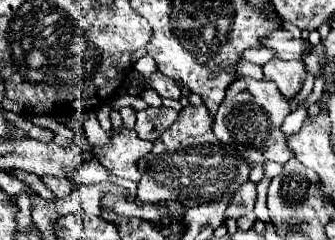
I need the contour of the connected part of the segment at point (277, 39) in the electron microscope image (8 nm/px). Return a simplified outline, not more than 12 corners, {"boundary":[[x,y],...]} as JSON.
{"boundary":[[277,28],[261,40],[279,60],[297,60],[307,40]]}

